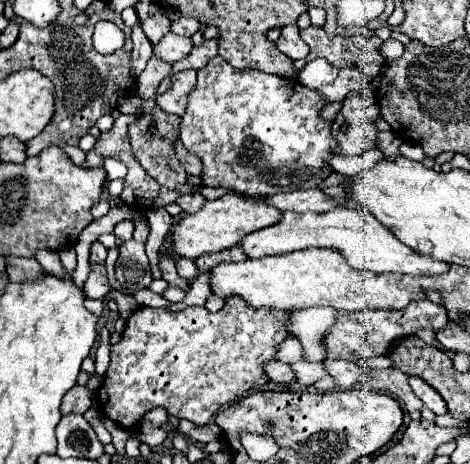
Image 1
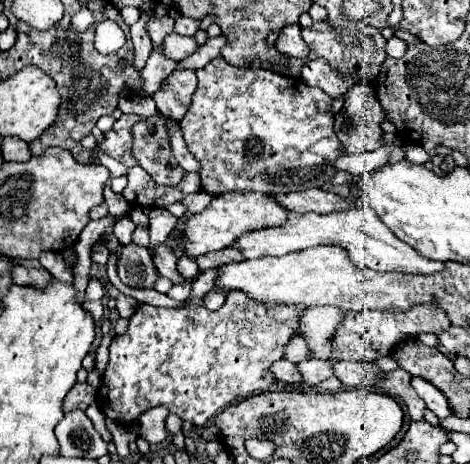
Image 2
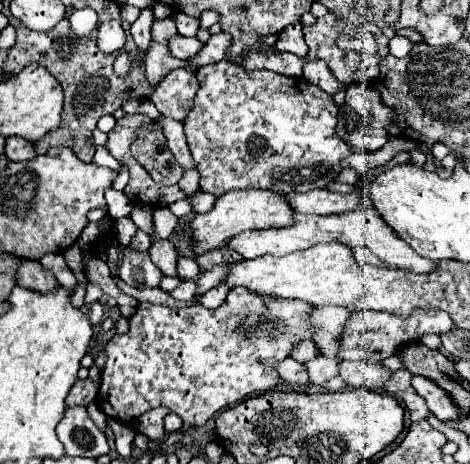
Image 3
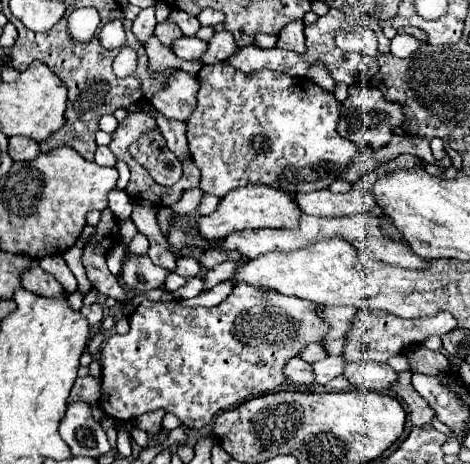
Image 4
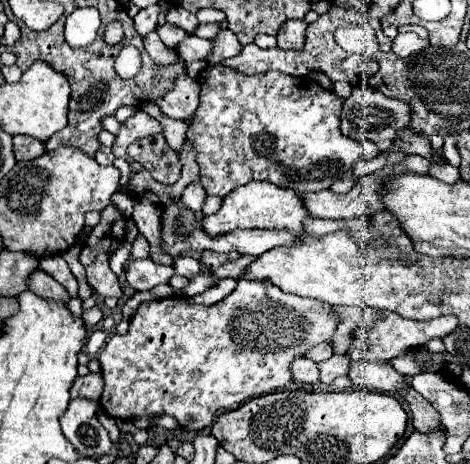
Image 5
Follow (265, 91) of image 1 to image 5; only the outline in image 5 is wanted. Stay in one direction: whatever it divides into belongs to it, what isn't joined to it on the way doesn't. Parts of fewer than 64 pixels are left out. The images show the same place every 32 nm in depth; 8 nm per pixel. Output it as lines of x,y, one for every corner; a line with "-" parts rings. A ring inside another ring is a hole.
206,66
200,76
200,104
188,126
188,140
196,150
196,162
200,166
200,184
208,194
224,198
238,186
252,180
276,184
296,192
320,192
330,188
336,180
346,178
352,166
368,156
378,154
376,144
356,142
340,132
340,110
344,100
334,92
320,88
312,78
294,78
280,72
264,72
262,76
244,76
228,66

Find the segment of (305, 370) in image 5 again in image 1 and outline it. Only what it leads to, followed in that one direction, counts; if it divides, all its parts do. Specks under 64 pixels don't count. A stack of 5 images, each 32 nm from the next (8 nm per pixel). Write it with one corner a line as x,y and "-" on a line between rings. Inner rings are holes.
268,362
264,364
264,372
266,376
272,380
272,382
278,382
278,384
288,384
288,382
294,382
294,374
292,370
288,368
288,364
282,364
282,362

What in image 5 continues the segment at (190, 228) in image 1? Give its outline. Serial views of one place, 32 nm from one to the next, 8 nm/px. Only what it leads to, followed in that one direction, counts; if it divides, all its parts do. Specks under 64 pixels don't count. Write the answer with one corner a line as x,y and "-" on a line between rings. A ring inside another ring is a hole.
250,182
232,190
222,200
220,210
212,216
204,216
200,224
204,226
208,236
228,234
238,228
278,228
278,230
292,230
298,234
302,230
302,222
306,216
308,212
300,202
300,192
284,190
266,182

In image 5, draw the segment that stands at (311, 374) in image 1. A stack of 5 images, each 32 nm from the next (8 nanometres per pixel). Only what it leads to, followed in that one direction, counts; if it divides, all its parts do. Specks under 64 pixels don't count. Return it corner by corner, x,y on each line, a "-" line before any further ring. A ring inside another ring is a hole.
334,354
332,358
320,362
320,364
318,364
320,382
322,382
322,384
330,384
334,378
346,374
346,372
348,372
348,366
350,366
350,360
348,360
346,356
338,356
338,354

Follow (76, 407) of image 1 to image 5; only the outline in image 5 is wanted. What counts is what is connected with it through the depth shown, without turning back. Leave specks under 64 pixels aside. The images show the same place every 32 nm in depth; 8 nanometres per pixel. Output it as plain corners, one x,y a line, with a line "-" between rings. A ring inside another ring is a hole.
86,374
86,376
78,376
74,380
74,386
72,386
72,392
70,396
72,398
88,398
88,400
98,400
102,396
102,376
100,374

